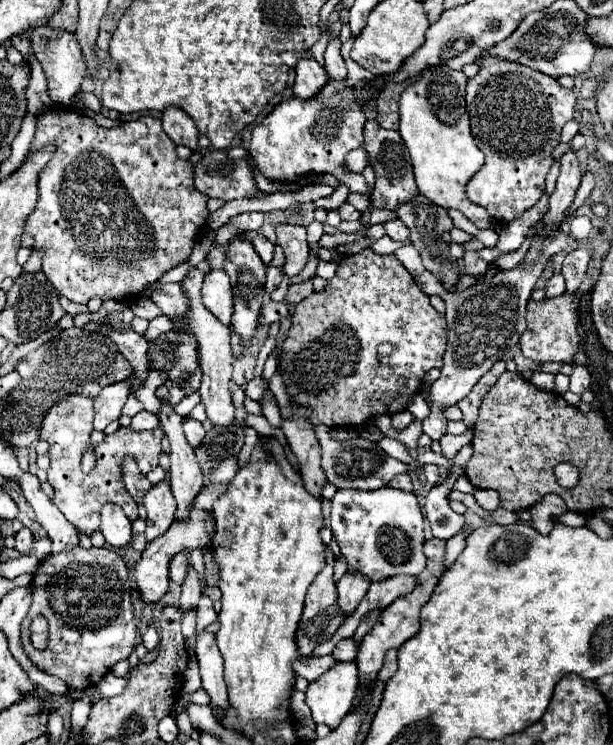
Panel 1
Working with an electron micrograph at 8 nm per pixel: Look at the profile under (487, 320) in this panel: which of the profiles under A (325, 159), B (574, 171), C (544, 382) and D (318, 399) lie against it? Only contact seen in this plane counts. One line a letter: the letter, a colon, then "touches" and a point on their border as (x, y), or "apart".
A: apart
B: touches (548, 236)
C: apart
D: touches (410, 274)

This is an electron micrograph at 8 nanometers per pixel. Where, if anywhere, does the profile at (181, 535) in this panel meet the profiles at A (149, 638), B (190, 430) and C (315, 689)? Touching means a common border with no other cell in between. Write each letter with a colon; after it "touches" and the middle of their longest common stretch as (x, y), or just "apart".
A: apart
B: apart
C: apart

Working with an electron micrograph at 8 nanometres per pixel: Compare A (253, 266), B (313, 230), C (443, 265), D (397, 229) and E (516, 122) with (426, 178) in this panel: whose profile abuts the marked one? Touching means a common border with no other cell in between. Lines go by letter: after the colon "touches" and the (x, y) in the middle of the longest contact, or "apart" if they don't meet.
A: apart
B: apart
C: touches (433, 202)
D: apart
E: touches (483, 162)

